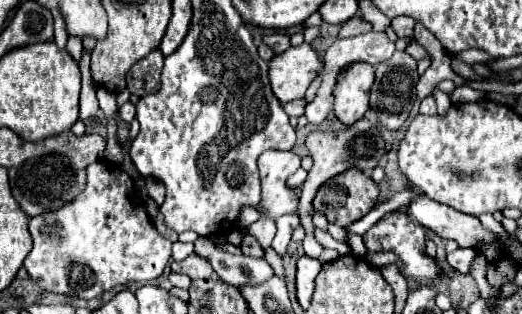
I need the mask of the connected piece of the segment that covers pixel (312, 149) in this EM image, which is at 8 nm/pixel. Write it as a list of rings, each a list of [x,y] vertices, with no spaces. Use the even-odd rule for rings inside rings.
[[[359,119],[357,123],[353,123],[351,127],[345,127],[341,131],[313,131],[309,133],[307,137],[307,149],[313,157],[313,167],[303,183],[303,191],[301,191],[301,225],[305,227],[306,236],[302,242],[305,254],[311,258],[320,256],[323,251],[323,246],[315,240],[314,230],[311,216],[311,201],[317,193],[317,189],[321,187],[321,183],[325,183],[327,179],[339,175],[341,171],[347,171],[351,167],[357,167],[361,171],[365,171],[367,175],[373,171],[375,165],[379,165],[385,157],[385,143],[381,139],[381,131],[371,127],[371,121],[369,119]]]

